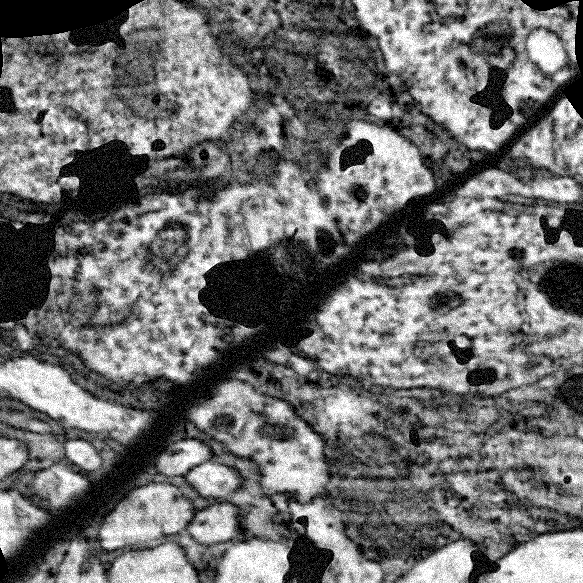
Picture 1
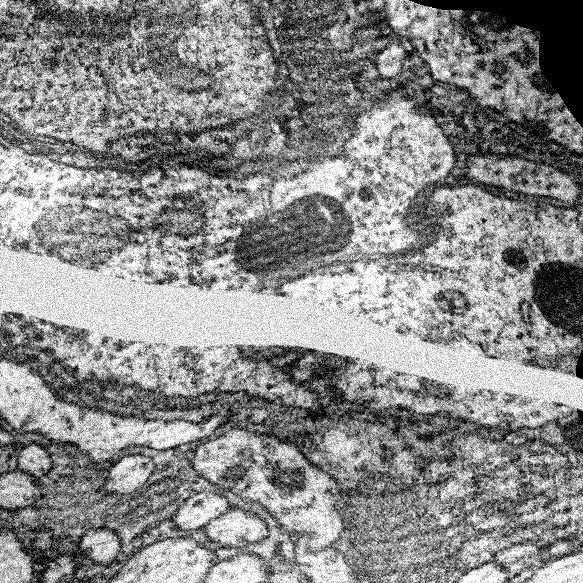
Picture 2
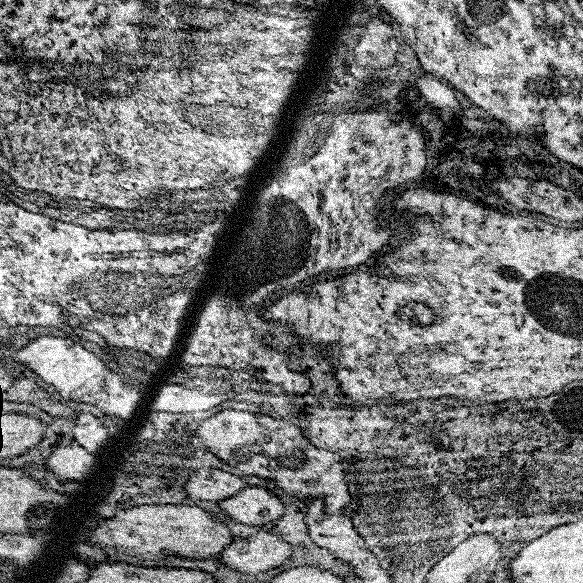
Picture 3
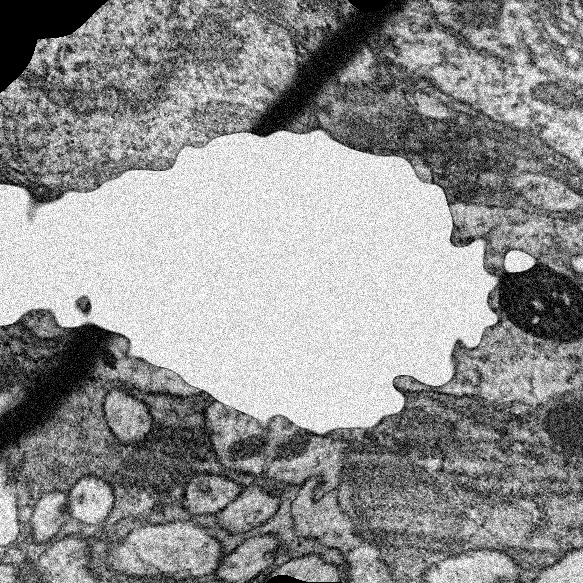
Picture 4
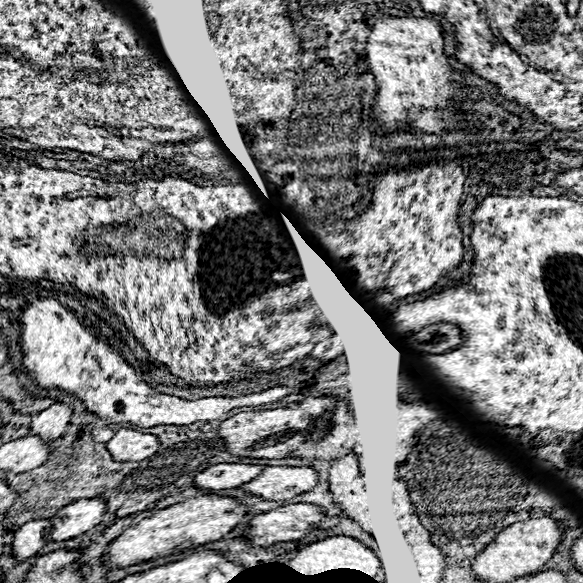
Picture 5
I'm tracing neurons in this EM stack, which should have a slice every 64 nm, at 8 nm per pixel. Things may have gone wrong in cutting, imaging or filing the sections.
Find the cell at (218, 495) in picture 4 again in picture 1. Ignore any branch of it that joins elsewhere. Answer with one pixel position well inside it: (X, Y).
(179, 458)

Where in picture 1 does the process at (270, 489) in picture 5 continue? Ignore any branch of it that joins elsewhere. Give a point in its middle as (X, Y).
(212, 480)

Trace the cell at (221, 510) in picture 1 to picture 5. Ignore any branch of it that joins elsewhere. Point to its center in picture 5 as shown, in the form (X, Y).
(286, 523)

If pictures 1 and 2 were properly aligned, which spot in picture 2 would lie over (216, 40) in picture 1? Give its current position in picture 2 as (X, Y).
(238, 16)

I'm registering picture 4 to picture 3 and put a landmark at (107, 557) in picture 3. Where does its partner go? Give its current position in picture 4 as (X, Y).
(104, 582)

